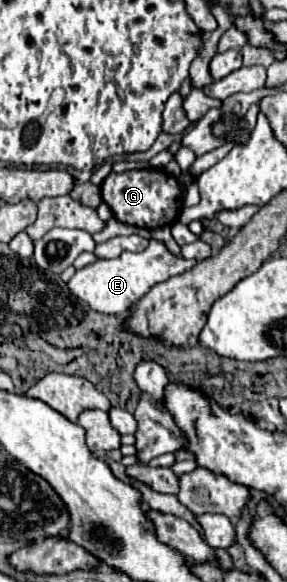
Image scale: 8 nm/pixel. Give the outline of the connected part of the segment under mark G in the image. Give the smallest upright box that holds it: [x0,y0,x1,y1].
[100,168,182,230]

